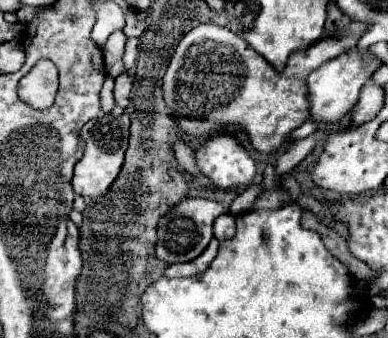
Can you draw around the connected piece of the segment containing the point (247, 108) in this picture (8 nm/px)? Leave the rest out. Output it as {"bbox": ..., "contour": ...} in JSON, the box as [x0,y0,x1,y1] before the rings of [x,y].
{"bbox":[162,24,366,154],"contour":[[[200,24],[200,26],[192,28],[180,40],[180,44],[170,60],[170,66],[166,70],[164,84],[162,84],[162,94],[164,94],[166,106],[168,106],[168,110],[172,110],[172,118],[178,124],[178,128],[190,140],[202,142],[202,140],[210,138],[210,132],[214,134],[218,130],[226,130],[228,126],[238,126],[248,136],[248,140],[256,152],[270,154],[270,152],[278,150],[280,144],[288,138],[288,134],[292,130],[296,130],[298,126],[302,126],[302,122],[308,118],[308,102],[306,102],[308,74],[312,70],[316,70],[318,66],[326,64],[328,60],[354,48],[360,34],[364,34],[364,30],[366,30],[364,24],[356,24],[356,28],[352,28],[352,32],[344,32],[340,36],[330,36],[330,38],[318,40],[310,48],[294,52],[288,58],[284,72],[278,76],[276,70],[256,50],[252,50],[246,40],[232,34],[228,28],[214,26],[214,24]]]}

